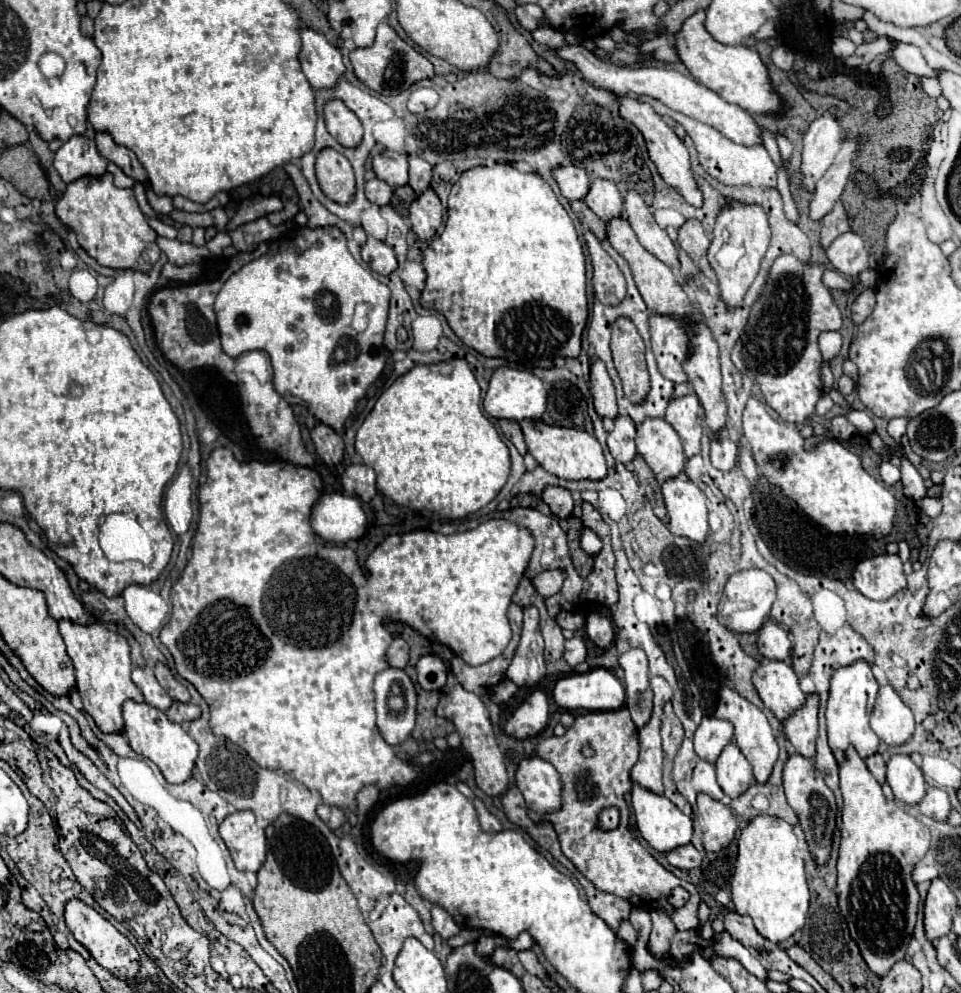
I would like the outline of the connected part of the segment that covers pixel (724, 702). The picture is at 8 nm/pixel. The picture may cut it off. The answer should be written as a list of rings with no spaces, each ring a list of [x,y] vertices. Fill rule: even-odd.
[[[720,688],[720,702],[716,708],[716,716],[722,720],[728,720],[734,726],[734,740],[736,740],[740,752],[744,754],[744,758],[754,768],[754,780],[760,784],[766,784],[772,774],[774,762],[778,758],[778,744],[776,744],[776,738],[772,734],[772,728],[764,716],[764,712],[760,708],[756,708],[752,702],[744,700],[738,692],[734,692],[730,688]]]

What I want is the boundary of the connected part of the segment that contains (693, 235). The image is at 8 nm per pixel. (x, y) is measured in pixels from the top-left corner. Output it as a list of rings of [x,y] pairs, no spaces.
[[[688,220],[684,222],[684,226],[678,232],[678,242],[680,248],[694,260],[694,264],[700,268],[702,274],[706,274],[712,282],[716,282],[716,274],[710,268],[708,260],[706,260],[706,252],[710,246],[710,240],[702,228],[702,224],[698,220]]]

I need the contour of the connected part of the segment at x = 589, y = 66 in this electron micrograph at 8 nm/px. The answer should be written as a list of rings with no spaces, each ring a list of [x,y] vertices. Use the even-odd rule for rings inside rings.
[[[564,46],[556,50],[556,56],[562,58],[564,62],[572,62],[578,72],[584,76],[584,80],[594,86],[594,88],[604,88],[610,90],[618,96],[624,96],[628,92],[634,92],[638,96],[650,96],[660,100],[662,104],[666,104],[668,108],[682,112],[694,120],[700,120],[712,128],[716,128],[718,132],[722,132],[726,138],[730,138],[732,142],[738,144],[760,144],[760,126],[752,120],[752,114],[742,110],[736,104],[730,104],[726,100],[722,100],[716,92],[712,92],[710,88],[702,86],[700,82],[696,82],[690,76],[684,76],[676,70],[670,70],[666,66],[618,66],[614,62],[610,62],[608,58],[598,58],[596,54],[584,50],[582,46]]]

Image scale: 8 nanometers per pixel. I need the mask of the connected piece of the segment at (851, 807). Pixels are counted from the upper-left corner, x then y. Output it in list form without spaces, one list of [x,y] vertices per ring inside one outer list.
[[[850,746],[846,758],[840,762],[840,790],[844,798],[842,806],[842,840],[840,840],[840,854],[838,854],[838,906],[842,916],[846,918],[850,936],[860,948],[860,954],[868,968],[876,976],[884,976],[894,962],[906,958],[908,944],[912,940],[916,912],[918,912],[918,890],[912,882],[912,870],[918,860],[922,860],[930,848],[930,830],[916,820],[914,816],[906,814],[896,802],[888,802],[882,794],[880,784],[868,772],[864,760],[858,752]]]

